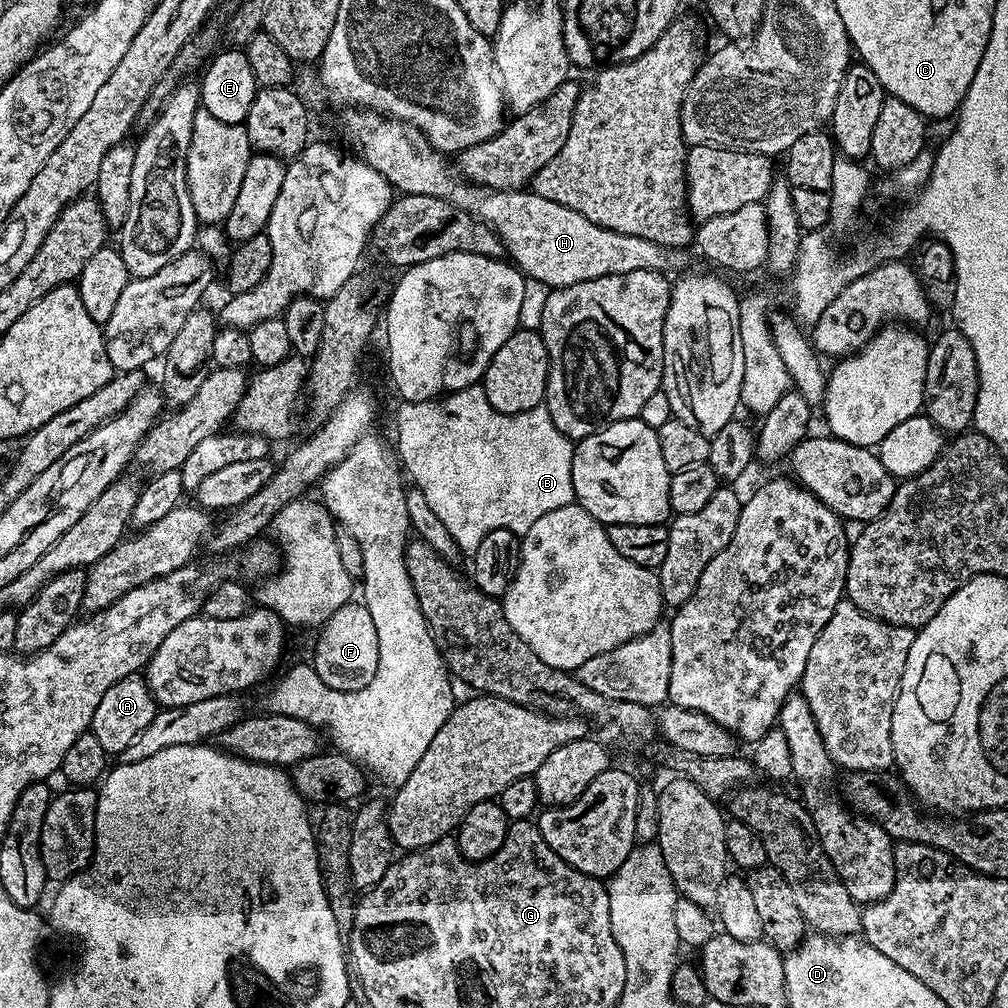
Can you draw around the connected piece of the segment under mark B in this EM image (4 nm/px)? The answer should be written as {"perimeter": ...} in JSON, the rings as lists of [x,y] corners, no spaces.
{"perimeter":[[[473,386],[447,393],[434,400],[404,402],[396,412],[396,448],[406,471],[412,475],[411,483],[426,494],[430,510],[438,514],[442,526],[450,530],[465,554],[478,550],[478,542],[490,530],[510,530],[523,534],[550,510],[573,503],[572,481],[573,441],[563,436],[554,426],[543,403],[518,414],[494,410],[486,398],[483,387]]]}

